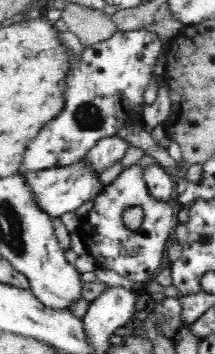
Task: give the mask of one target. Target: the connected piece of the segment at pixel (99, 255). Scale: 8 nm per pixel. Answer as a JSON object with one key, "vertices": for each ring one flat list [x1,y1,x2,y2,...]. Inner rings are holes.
{"vertices":[[138,163,123,169,112,183,104,187,95,198,88,215,79,221,76,233,83,238,87,252,97,258,99,266,115,270,117,274,135,283,144,283,160,277,157,272,161,268,169,234,177,226,177,220,168,203,159,202,149,194,144,181,144,169],[127,206,141,206,143,209,144,218,135,230,129,230,122,224,121,212]]}

